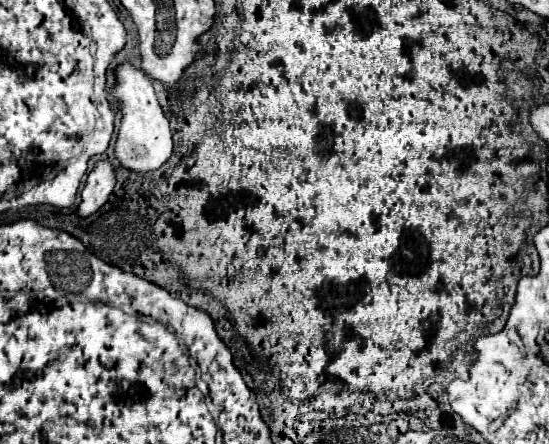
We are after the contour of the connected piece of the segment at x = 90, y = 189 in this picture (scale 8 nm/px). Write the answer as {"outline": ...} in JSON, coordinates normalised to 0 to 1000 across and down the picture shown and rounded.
{"outline":[[[200,360],[175,365],[149,428],[149,455],[142,464],[142,482],[157,491],[175,473],[182,473],[182,464],[189,464],[197,441],[204,437],[208,419],[211,419],[211,383],[200,369]]]}

